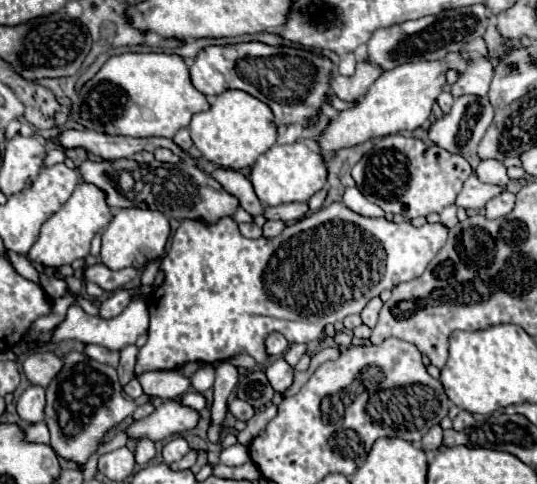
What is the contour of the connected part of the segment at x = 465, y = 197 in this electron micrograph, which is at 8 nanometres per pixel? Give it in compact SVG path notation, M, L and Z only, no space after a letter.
M470 175L466 179L460 195L456 197L456 205L464 207L464 209L472 209L476 213L482 213L484 203L488 203L492 197L498 197L502 191L506 191L506 187L488 185L488 183L482 183L476 175Z

